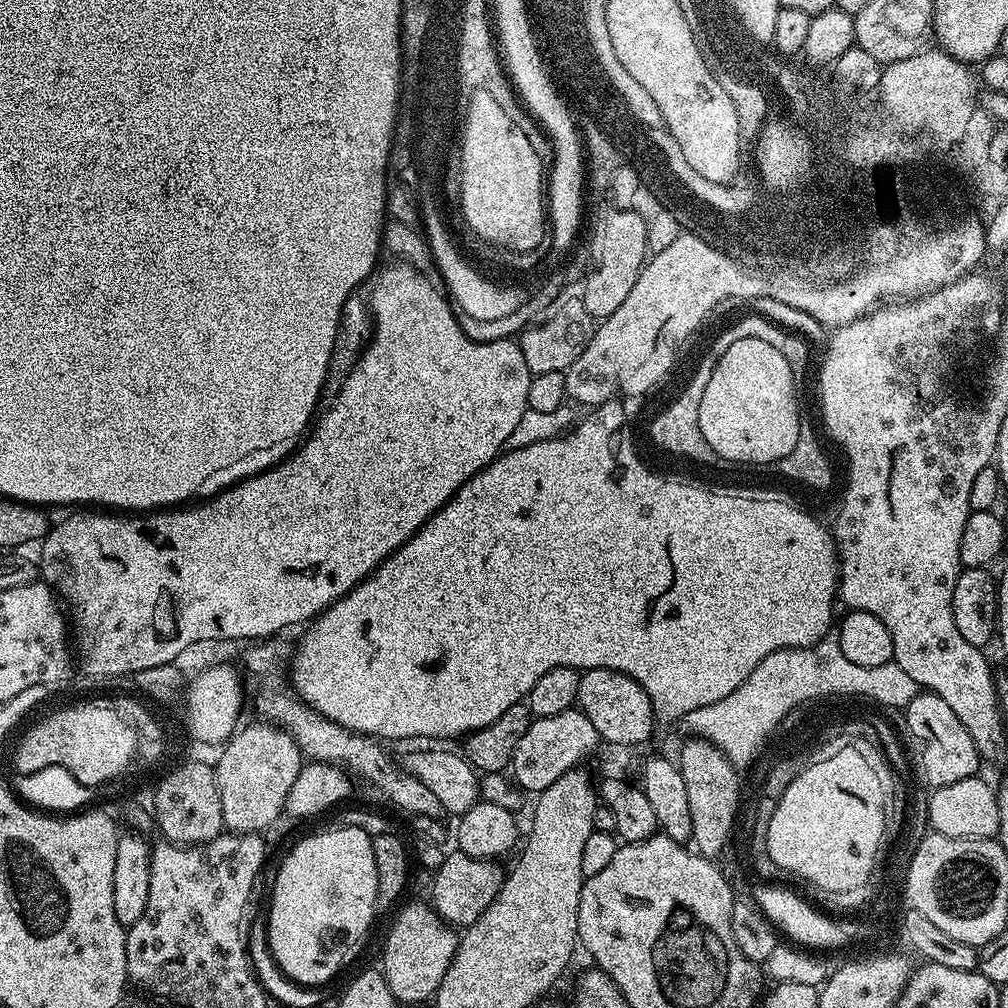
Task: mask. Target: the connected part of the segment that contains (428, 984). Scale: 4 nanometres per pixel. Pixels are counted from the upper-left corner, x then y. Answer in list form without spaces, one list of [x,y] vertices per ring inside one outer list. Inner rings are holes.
[[[431,903],[408,904],[397,914],[384,940],[382,965],[390,994],[394,994],[397,1005],[420,1004],[435,997],[442,978],[446,978],[446,970],[450,970],[457,943],[457,929],[445,924]]]

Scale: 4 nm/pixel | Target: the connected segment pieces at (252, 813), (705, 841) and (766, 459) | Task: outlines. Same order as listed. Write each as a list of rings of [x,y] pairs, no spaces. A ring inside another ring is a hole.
[[[258,722],[260,724],[248,724],[232,733],[230,739],[219,749],[220,757],[214,763],[216,785],[218,786],[218,798],[222,802],[222,818],[225,829],[229,833],[242,832],[263,833],[263,828],[268,828],[280,812],[285,811],[284,803],[290,794],[290,786],[294,784],[294,778],[298,776],[302,767],[302,755],[295,740],[285,729],[277,727],[273,723]]]
[[[688,738],[680,748],[678,763],[682,778],[686,778],[686,794],[690,798],[690,816],[695,851],[701,856],[715,851],[724,843],[728,825],[732,821],[732,811],[742,799],[740,780],[736,765],[729,762],[726,754],[703,738]]]
[[[745,338],[743,343],[736,343],[728,355],[724,355],[723,363],[718,363],[716,376],[713,376],[712,383],[709,384],[708,393],[704,397],[703,408],[701,409],[701,424],[703,425],[703,435],[706,442],[713,447],[715,455],[724,460],[733,460],[736,464],[772,464],[775,465],[782,458],[791,456],[797,451],[800,440],[800,408],[796,405],[796,380],[792,368],[786,362],[786,358],[778,350],[774,350],[768,342],[762,342],[757,338]]]

